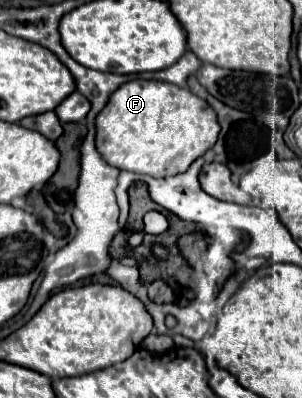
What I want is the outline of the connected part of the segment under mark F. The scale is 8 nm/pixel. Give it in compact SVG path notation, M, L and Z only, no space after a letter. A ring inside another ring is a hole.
M138 78L114 90L108 104L96 116L96 150L118 170L150 176L174 176L188 170L198 156L210 150L218 132L220 126L214 110L188 88Z

